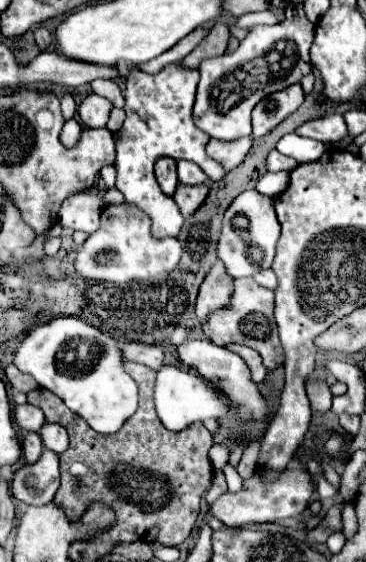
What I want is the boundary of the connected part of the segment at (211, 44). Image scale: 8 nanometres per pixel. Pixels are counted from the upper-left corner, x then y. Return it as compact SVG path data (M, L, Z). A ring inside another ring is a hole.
M216 23L216 25L210 29L208 37L206 37L188 57L184 57L182 63L184 63L186 67L198 67L200 61L208 59L210 55L212 55L212 57L224 55L226 45L228 45L228 37L230 37L228 25L226 25L226 23Z

